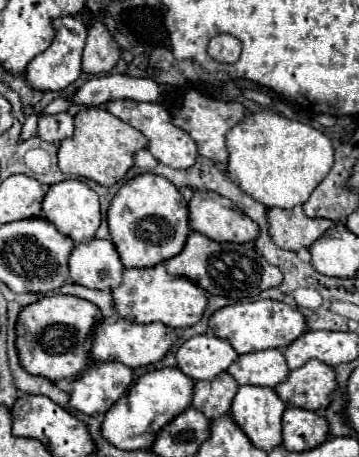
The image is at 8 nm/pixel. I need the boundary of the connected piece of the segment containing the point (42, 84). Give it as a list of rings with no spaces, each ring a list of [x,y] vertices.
[[[75,17],[57,19],[57,21],[53,21],[53,27],[57,29],[57,35],[55,35],[51,47],[47,51],[43,51],[41,55],[37,55],[27,67],[25,81],[33,89],[39,89],[39,91],[63,91],[71,83],[75,83],[83,73],[83,69],[81,69],[81,53],[83,53],[83,47],[85,47],[87,27],[83,25],[83,21],[79,21]]]

